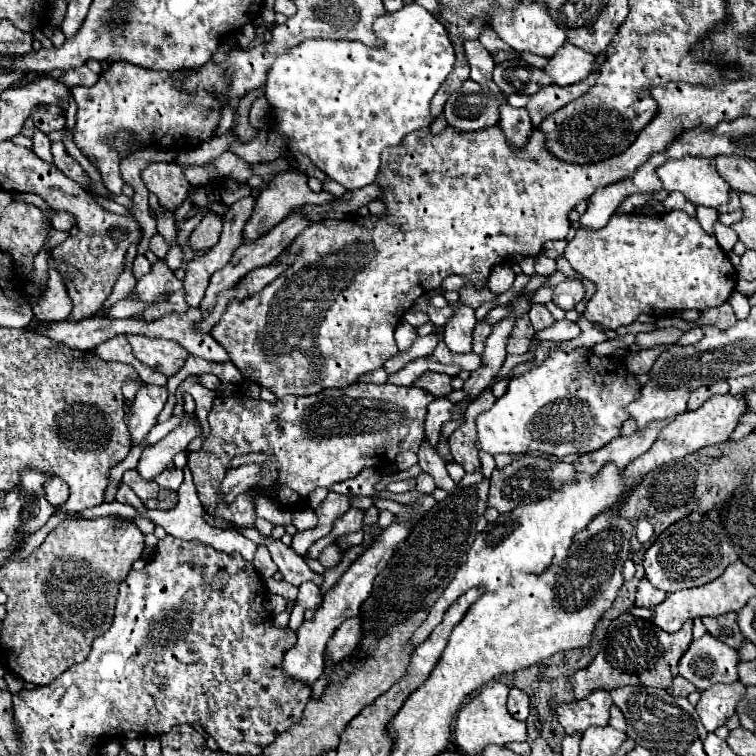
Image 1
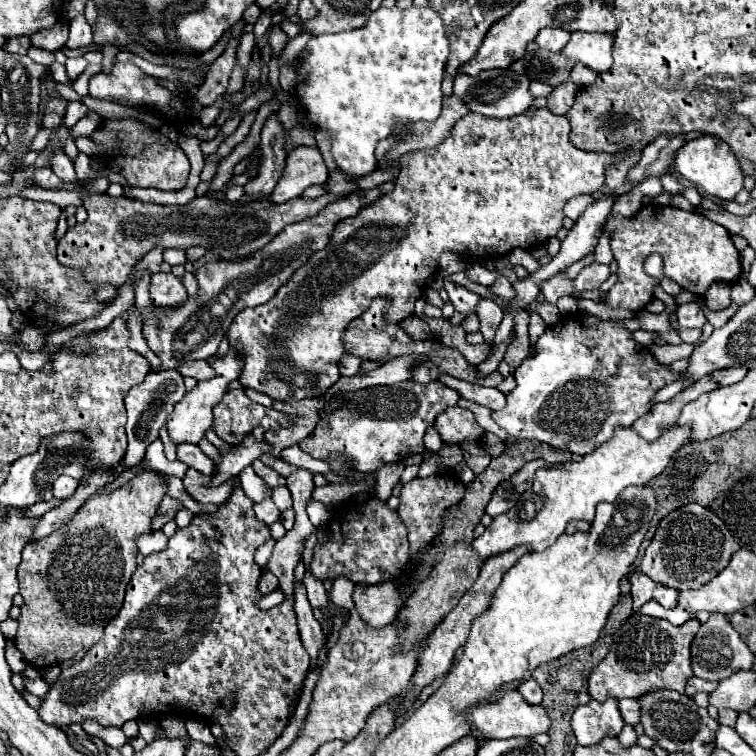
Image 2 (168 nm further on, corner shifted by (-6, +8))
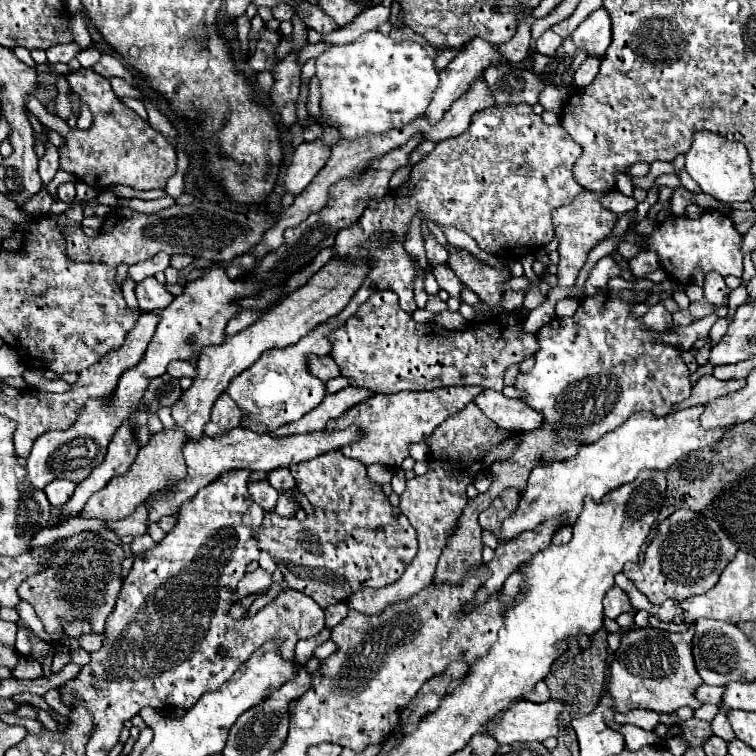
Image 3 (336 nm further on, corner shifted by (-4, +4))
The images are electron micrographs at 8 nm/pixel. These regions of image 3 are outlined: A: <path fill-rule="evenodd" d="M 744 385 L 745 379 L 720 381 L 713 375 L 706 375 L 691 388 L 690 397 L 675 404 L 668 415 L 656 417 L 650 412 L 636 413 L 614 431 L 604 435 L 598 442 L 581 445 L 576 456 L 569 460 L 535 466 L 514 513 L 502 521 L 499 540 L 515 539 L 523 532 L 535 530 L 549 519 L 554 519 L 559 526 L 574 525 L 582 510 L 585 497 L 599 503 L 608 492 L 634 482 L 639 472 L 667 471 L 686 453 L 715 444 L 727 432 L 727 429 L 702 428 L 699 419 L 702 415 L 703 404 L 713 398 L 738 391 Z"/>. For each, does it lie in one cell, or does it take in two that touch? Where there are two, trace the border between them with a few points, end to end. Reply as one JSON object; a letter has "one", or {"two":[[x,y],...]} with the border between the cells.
{"A":{"two":[[702,405],[692,405],[677,409],[671,413]]}}

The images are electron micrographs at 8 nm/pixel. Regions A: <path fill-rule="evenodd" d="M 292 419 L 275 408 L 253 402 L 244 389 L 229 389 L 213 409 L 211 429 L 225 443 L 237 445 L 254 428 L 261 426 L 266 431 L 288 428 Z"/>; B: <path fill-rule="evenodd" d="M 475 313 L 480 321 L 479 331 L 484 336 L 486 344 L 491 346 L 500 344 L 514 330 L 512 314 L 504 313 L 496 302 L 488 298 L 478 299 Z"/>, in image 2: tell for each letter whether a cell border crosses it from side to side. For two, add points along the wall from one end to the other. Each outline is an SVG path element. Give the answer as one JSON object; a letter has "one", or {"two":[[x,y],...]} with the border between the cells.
{"A":"one","B":{"two":[[504,313],[495,329],[493,345]]}}

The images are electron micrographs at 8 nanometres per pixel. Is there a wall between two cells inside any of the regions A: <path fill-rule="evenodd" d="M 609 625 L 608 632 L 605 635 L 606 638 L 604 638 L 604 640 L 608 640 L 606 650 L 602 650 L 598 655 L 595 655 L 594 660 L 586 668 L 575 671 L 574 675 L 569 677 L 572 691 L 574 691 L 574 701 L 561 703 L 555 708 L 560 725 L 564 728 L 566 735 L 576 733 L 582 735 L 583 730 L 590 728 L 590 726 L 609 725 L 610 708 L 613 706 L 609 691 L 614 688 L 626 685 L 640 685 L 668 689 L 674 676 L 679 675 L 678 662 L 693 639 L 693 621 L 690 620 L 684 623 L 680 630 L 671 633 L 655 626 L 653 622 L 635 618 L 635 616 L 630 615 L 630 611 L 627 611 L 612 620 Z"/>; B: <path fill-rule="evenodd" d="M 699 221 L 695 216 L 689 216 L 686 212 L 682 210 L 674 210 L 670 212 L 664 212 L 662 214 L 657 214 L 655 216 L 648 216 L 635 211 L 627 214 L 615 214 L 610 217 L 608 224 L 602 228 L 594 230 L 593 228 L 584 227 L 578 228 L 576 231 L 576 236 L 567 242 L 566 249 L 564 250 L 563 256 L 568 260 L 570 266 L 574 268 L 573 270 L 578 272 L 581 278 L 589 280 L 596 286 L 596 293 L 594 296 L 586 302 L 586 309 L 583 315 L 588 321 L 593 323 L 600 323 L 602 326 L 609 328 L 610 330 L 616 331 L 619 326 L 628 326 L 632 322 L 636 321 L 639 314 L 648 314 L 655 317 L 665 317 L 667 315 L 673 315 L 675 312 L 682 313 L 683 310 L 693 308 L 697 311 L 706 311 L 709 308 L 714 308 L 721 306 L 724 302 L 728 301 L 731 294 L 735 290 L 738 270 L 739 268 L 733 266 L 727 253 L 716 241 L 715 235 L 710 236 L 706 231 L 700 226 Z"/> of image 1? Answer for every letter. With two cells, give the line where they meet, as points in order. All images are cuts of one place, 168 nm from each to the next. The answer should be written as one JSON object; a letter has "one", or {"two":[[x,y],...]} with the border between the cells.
{"A":{"two":[[608,691],[596,688],[583,697],[575,699]]},"B":"one"}

